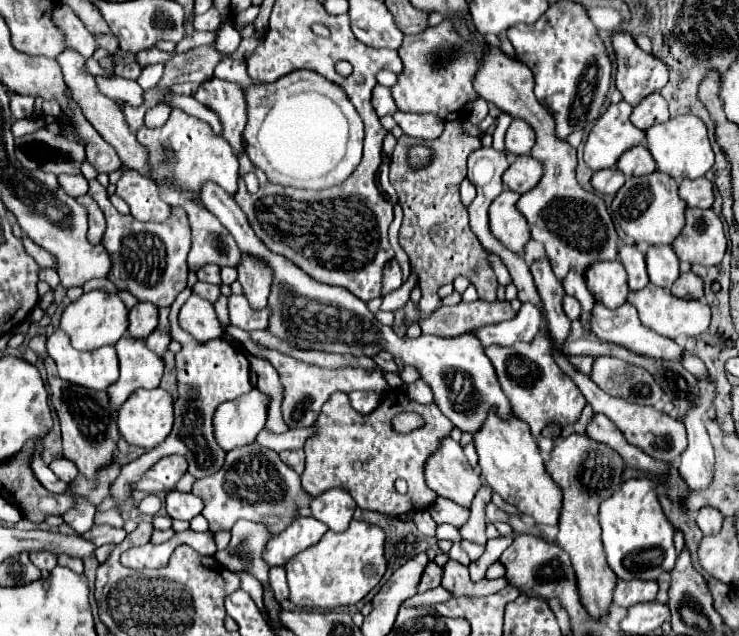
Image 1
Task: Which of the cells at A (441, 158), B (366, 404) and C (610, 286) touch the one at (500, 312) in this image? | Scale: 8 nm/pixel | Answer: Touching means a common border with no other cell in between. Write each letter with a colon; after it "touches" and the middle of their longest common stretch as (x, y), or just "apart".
A: touches (486, 300)
B: apart
C: apart

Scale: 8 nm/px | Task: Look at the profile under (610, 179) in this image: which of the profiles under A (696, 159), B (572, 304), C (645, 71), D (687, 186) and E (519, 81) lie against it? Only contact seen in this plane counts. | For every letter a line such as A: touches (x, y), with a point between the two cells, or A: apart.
A: apart
B: apart
C: apart
D: apart
E: touches (598, 192)

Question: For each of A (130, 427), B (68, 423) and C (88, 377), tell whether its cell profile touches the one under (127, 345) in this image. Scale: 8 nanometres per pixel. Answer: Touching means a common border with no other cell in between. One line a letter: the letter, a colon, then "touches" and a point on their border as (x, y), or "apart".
A: touches (138, 389)
B: touches (110, 400)
C: touches (118, 367)

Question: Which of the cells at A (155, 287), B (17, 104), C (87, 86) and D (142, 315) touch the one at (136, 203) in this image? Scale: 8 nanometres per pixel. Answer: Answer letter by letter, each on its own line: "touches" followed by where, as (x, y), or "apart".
A: touches (151, 221)
B: apart
C: touches (138, 172)
D: apart

